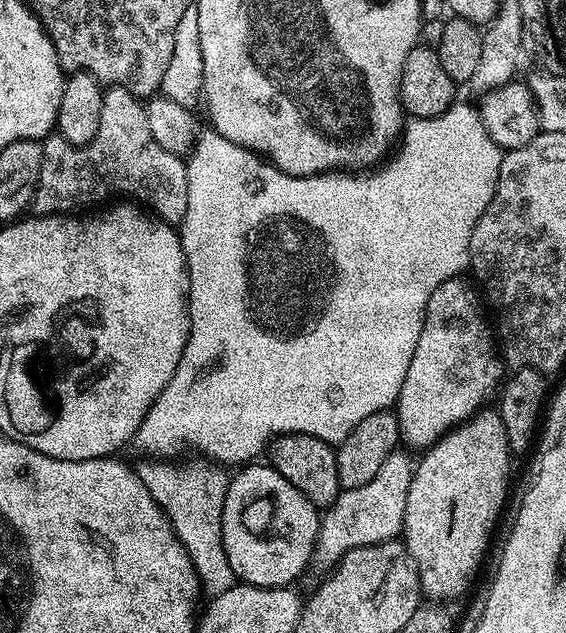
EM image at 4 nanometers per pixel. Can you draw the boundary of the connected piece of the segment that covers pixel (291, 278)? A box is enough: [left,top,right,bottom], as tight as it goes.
[135,102,504,466]

